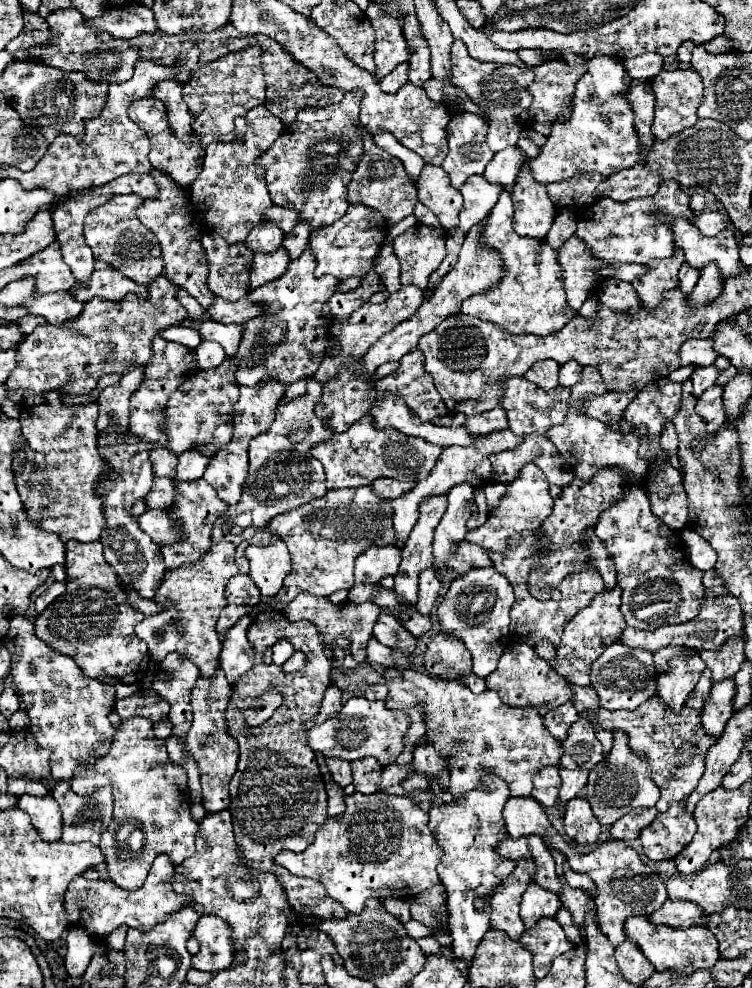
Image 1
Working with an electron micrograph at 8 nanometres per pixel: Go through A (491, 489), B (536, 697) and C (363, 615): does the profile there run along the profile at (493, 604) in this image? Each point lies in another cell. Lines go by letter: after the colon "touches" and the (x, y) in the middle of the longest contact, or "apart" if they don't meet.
A: apart
B: touches (498, 661)
C: apart

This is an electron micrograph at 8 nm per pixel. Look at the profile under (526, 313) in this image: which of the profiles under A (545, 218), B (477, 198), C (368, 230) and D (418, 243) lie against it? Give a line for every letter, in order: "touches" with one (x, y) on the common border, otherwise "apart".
A: touches (513, 220)
B: touches (496, 202)
C: apart
D: apart

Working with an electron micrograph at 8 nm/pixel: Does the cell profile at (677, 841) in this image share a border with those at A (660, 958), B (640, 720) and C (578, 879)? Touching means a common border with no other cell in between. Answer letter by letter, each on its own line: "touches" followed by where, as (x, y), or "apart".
A: apart
B: touches (670, 805)
C: apart

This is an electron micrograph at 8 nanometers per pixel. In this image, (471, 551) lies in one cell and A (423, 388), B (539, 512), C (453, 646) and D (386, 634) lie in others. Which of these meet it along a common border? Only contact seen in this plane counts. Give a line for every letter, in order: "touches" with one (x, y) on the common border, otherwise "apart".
A: apart
B: touches (476, 544)
C: apart
D: apart

